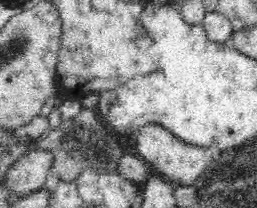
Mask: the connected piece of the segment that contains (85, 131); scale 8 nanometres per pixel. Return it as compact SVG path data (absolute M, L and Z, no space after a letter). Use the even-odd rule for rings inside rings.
M81 108L75 117L63 120L58 127L49 129L41 137L33 140L30 148L48 151L52 155L50 173L67 182L76 179L83 172L115 173L115 163L124 156L124 150L115 135L105 128L93 109Z

